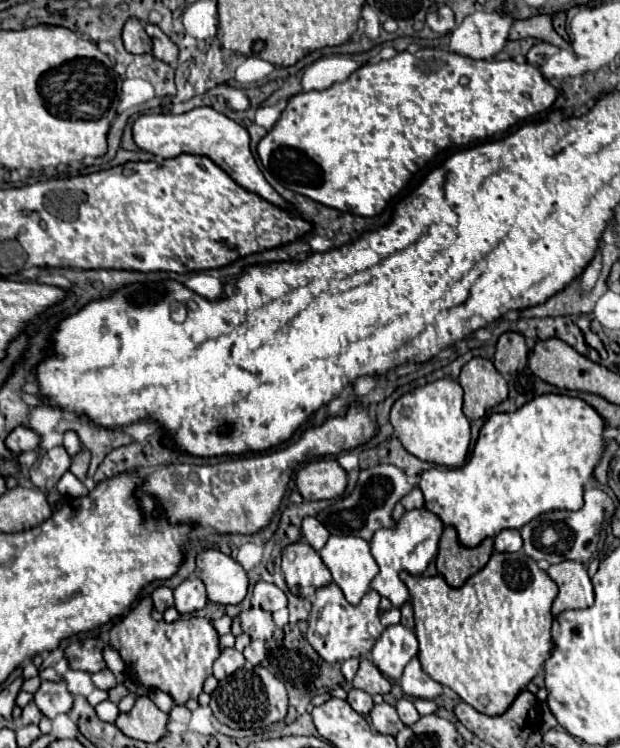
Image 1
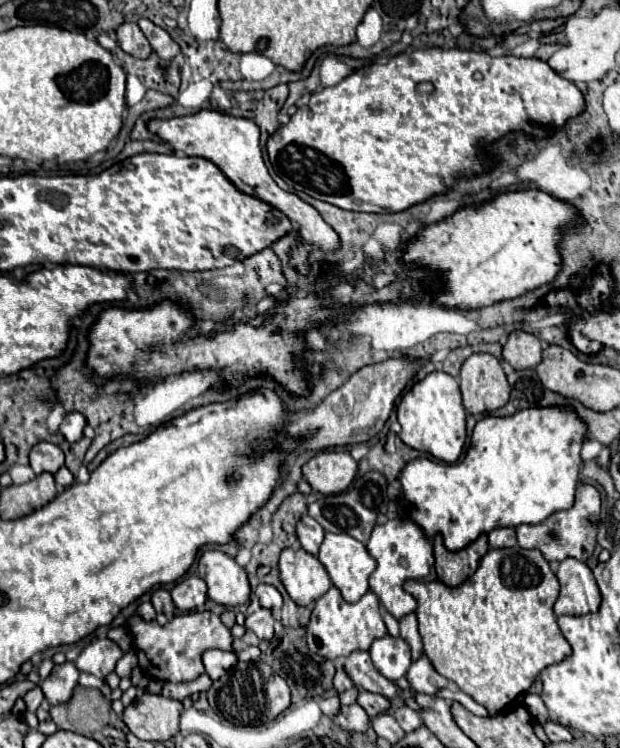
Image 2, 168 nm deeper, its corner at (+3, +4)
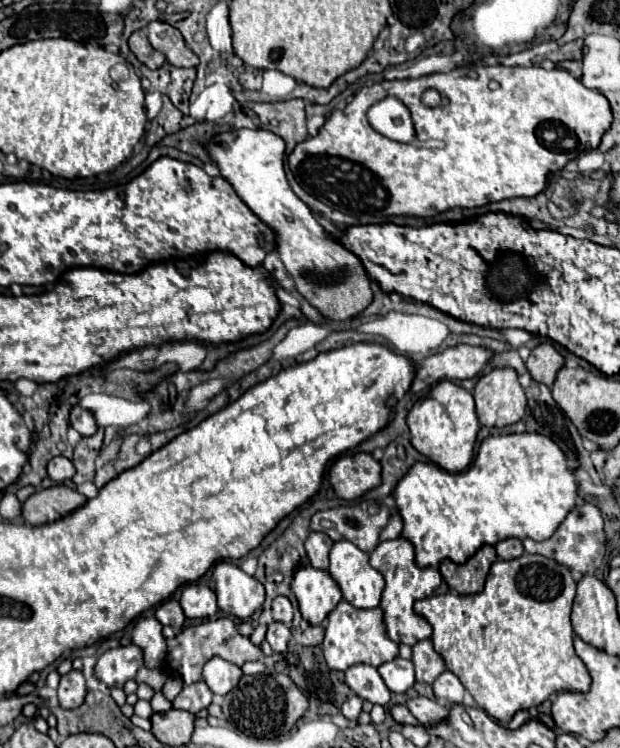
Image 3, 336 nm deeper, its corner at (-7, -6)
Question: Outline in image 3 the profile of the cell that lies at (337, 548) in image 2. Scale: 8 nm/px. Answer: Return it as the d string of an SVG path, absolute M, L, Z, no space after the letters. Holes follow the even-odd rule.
M342 539L330 551L330 575L342 589L344 599L358 609L372 609L380 603L384 577L370 567L366 551Z

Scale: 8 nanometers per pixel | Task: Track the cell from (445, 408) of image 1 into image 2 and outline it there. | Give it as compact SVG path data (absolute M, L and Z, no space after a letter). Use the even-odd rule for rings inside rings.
M442 371L428 373L408 393L404 393L396 415L398 423L402 425L400 439L408 447L426 451L444 463L454 463L460 457L466 439L466 411L462 407L458 381L452 375Z

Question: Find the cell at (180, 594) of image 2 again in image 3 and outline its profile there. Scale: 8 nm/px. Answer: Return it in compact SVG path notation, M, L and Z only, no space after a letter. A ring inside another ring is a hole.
M188 585L182 591L180 605L184 609L184 615L188 619L208 619L218 613L216 605L216 595L208 585Z

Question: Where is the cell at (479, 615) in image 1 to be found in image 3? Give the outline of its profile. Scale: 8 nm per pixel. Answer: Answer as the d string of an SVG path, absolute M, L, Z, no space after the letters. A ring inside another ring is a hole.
M524 553L518 559L492 563L482 593L432 595L416 601L414 609L432 625L432 643L442 655L446 669L460 679L460 683L490 717L500 723L508 723L516 711L538 707L556 691L588 691L592 681L590 673L586 671L582 659L574 653L572 645L570 609L574 593L576 581L572 579L568 567L542 555Z

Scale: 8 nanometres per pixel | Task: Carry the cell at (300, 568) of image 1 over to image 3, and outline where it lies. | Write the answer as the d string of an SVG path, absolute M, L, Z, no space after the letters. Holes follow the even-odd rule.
M312 565L300 567L294 573L290 587L298 599L302 617L312 625L320 625L322 619L342 601L342 591L334 577Z

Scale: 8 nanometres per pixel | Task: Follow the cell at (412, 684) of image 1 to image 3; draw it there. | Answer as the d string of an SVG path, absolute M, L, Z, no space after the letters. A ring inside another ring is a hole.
M444 671L444 673L440 673L440 677L436 677L436 681L432 683L432 691L434 691L436 699L446 703L448 707L454 707L454 705L462 703L464 687L458 681L458 677L452 675L450 671Z

